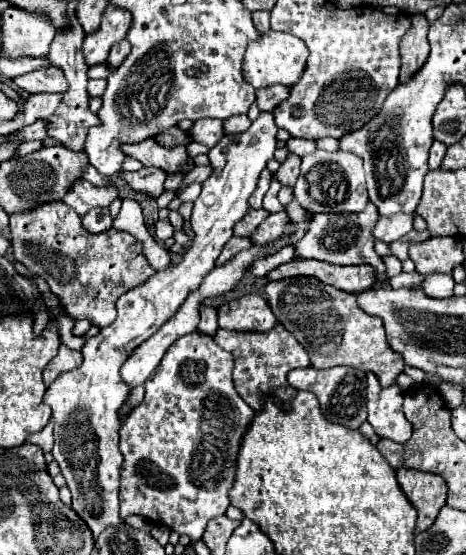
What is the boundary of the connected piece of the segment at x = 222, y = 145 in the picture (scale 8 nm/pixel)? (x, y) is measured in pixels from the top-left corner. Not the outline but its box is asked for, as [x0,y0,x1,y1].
[44,113,276,537]

